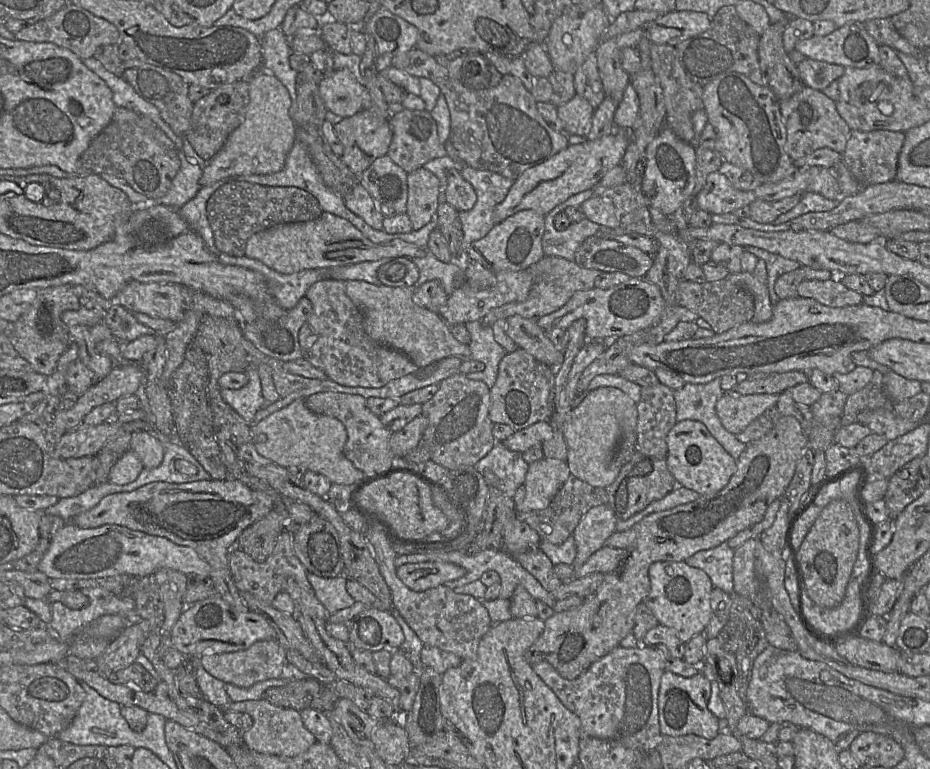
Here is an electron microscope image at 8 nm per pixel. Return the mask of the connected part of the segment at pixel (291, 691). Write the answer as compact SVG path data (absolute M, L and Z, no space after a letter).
M311 677L270 688L264 693L263 698L278 707L296 711L315 709L326 714L335 709L340 699L333 686L322 684Z

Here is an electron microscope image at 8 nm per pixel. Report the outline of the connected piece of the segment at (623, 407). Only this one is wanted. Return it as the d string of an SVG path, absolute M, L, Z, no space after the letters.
M600 387L573 408L563 424L567 444L567 464L572 475L592 486L606 488L618 477L623 466L617 464L616 447L624 434L637 430L637 404L616 387Z

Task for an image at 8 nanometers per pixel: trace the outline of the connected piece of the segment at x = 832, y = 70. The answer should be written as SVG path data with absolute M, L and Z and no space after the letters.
M805 58L797 64L798 72L804 85L818 91L828 87L844 73L845 67L824 61Z

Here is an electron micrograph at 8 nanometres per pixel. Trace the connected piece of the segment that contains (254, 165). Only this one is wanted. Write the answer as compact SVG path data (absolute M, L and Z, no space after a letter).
M258 70L249 78L249 104L241 124L230 133L220 151L204 167L199 185L204 187L239 175L266 175L282 170L295 142L290 116L292 100L287 88L272 73Z

